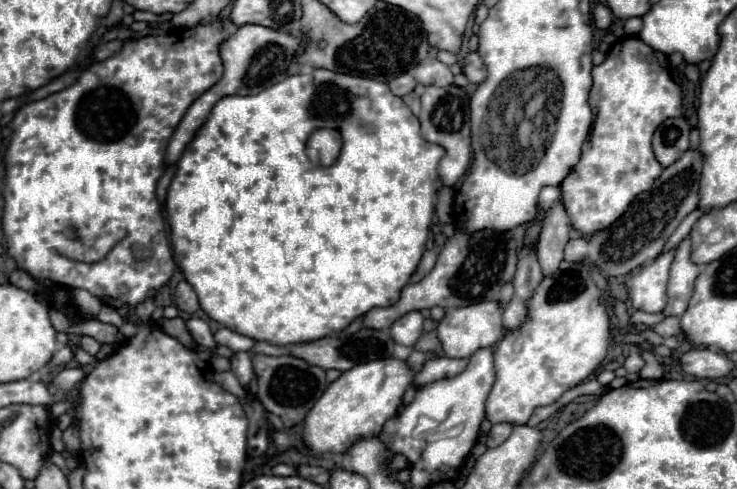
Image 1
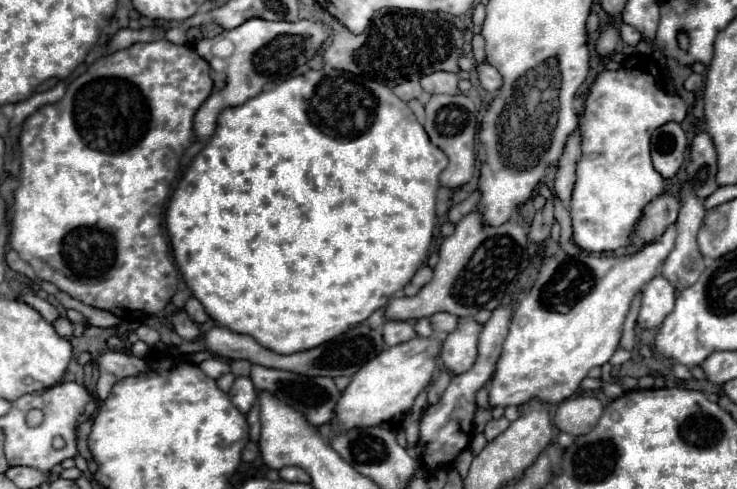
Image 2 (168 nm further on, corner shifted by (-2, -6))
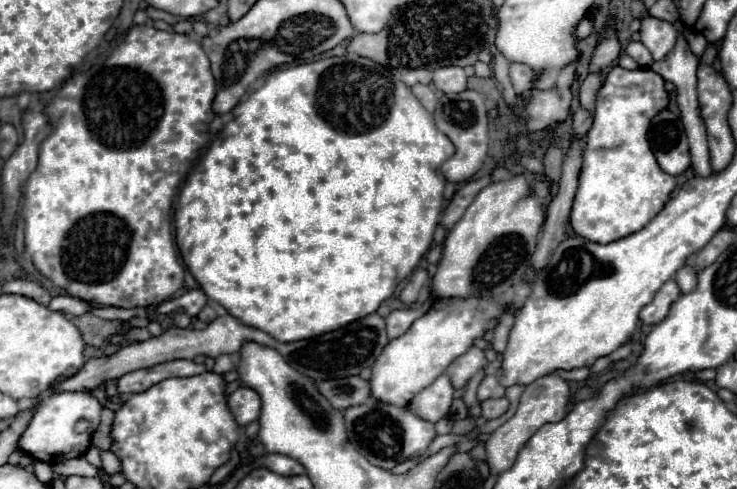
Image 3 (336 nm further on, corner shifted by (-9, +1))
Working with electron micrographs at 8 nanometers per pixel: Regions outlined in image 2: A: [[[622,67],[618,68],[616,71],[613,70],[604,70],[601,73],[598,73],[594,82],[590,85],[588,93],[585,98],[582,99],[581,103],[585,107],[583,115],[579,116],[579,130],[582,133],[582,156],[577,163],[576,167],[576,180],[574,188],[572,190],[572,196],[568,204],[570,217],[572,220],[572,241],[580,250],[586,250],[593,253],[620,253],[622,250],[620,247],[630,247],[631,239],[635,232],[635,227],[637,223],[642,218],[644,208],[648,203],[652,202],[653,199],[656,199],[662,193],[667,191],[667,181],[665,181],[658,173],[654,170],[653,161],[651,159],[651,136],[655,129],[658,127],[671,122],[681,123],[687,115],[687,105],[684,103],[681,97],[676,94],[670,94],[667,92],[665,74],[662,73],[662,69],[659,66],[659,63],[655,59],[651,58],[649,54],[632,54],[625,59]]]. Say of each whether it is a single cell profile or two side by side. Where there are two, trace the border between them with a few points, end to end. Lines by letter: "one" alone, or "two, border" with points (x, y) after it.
A: one

